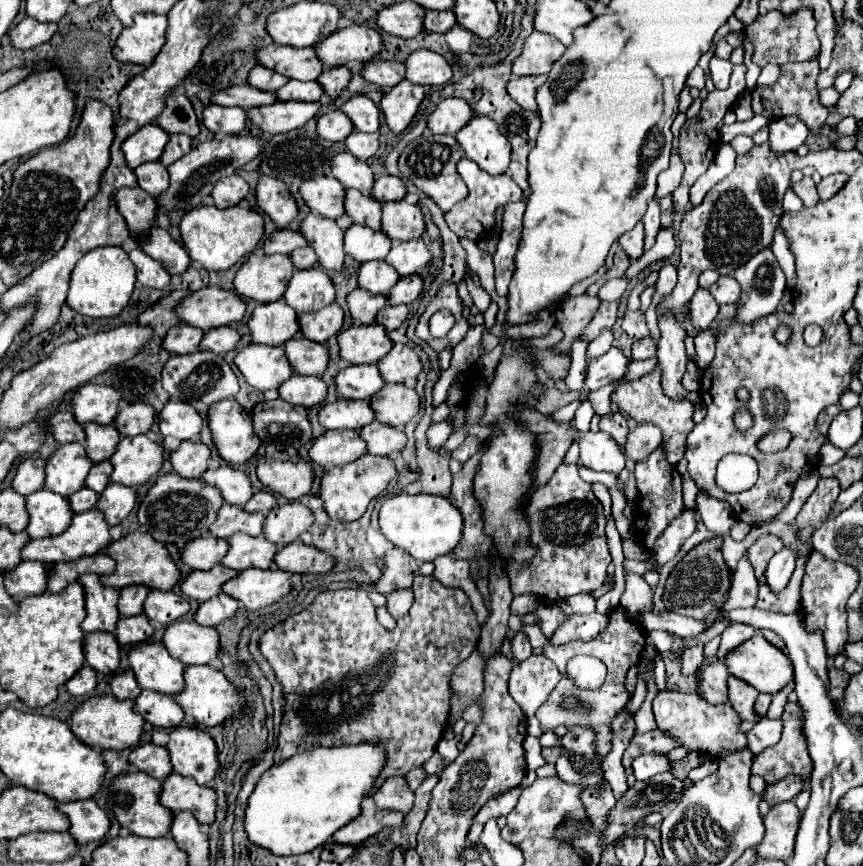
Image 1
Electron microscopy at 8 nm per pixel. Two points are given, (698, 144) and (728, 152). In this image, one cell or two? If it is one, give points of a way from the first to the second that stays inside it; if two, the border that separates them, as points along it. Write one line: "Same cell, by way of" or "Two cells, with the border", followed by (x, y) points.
Two cells, with the border (691, 207), (689, 199), (690, 188), (708, 170), (716, 150), (718, 150), (723, 141)

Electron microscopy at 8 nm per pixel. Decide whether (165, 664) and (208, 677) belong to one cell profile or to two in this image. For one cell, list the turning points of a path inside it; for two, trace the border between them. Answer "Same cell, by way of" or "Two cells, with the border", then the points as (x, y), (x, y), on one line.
Two cells, with the border (173, 695), (176, 695), (178, 692), (181, 692), (181, 689), (184, 689), (183, 675), (186, 666)

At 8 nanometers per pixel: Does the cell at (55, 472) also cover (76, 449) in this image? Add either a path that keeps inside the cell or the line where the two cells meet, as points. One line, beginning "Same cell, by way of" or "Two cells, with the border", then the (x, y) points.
Same cell, by way of (66, 462)

